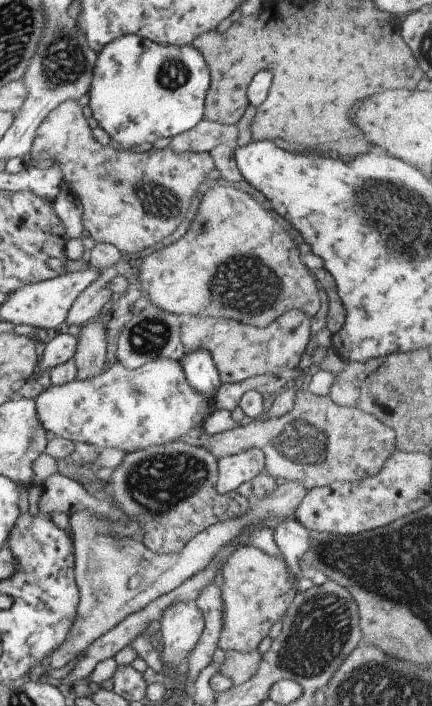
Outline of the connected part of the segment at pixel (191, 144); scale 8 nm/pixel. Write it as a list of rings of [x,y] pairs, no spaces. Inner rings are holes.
[[[202,119],[191,130],[175,136],[168,147],[171,152],[209,152],[219,144],[233,144],[237,139],[234,125],[223,125]]]

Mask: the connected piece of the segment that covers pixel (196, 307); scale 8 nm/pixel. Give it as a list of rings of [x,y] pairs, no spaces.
[[[222,183],[217,186],[211,187],[208,191],[202,194],[201,203],[197,212],[193,216],[189,230],[185,232],[185,235],[177,240],[175,243],[161,248],[157,252],[153,252],[151,255],[147,256],[141,266],[138,268],[138,280],[139,280],[139,290],[141,290],[142,295],[147,296],[149,299],[149,304],[153,304],[155,308],[163,310],[163,312],[169,312],[169,314],[175,314],[175,316],[181,318],[204,316],[207,318],[227,318],[227,320],[235,320],[235,322],[241,322],[241,324],[251,324],[255,328],[265,328],[269,324],[273,323],[273,320],[279,319],[289,312],[289,310],[301,310],[303,314],[307,317],[312,317],[319,310],[320,298],[317,292],[317,286],[315,280],[311,278],[308,269],[301,263],[300,255],[298,250],[291,240],[291,236],[283,230],[283,226],[275,222],[273,214],[267,212],[265,208],[261,208],[251,196],[241,192],[241,190],[235,190],[231,188],[228,183]]]

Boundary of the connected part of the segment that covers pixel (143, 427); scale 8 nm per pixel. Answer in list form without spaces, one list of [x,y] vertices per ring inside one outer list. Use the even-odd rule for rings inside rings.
[[[155,358],[133,370],[112,362],[89,380],[50,385],[36,398],[35,408],[48,435],[63,438],[69,445],[86,443],[96,450],[121,448],[129,452],[163,445],[191,432],[211,402],[212,396],[199,394],[187,384],[177,359]]]

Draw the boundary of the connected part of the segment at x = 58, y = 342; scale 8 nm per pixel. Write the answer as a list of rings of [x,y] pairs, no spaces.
[[[55,334],[51,340],[43,344],[43,351],[38,357],[37,368],[34,371],[33,379],[41,374],[47,368],[51,370],[53,366],[63,364],[63,362],[70,361],[75,354],[75,344],[77,344],[77,337],[71,334]]]

